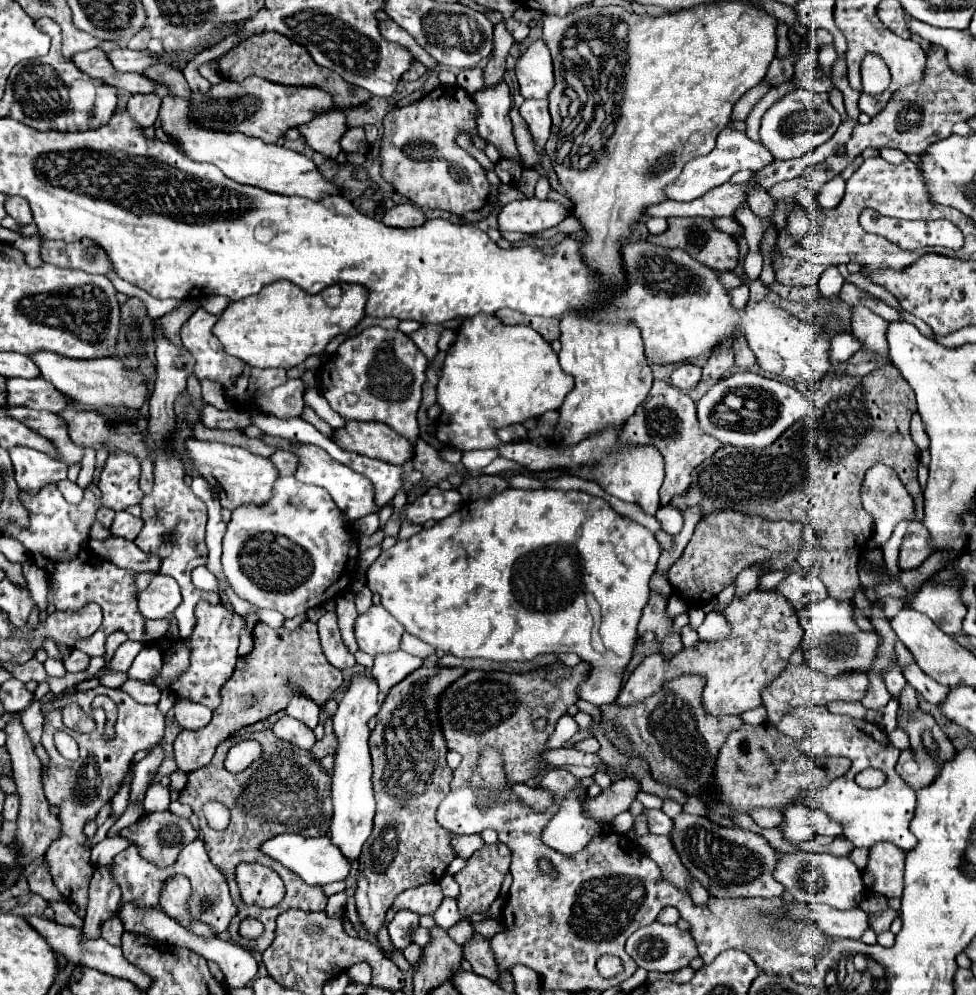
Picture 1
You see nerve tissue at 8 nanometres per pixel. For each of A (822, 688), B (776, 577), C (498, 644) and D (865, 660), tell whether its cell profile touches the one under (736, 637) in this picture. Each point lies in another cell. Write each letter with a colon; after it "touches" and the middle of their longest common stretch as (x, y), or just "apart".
A: touches (772, 682)
B: touches (765, 590)
C: touches (618, 694)
D: touches (801, 628)

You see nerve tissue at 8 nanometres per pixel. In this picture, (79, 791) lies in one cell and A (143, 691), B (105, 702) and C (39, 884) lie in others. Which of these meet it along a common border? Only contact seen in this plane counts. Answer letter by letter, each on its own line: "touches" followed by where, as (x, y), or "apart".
A: touches (135, 699)
B: touches (104, 714)
C: touches (54, 884)

